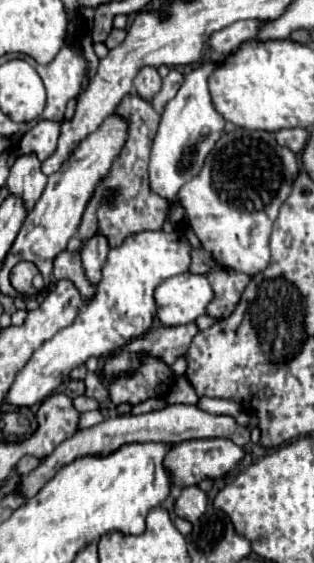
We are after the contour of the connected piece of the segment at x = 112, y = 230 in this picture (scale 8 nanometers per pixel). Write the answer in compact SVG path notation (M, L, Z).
M129 95L121 101L121 105L117 107L117 113L121 117L127 119L129 123L129 137L127 143L121 151L121 155L117 157L117 161L113 163L113 169L109 173L109 177L105 177L105 181L99 183L99 187L95 189L95 195L91 197L85 213L83 213L83 221L79 225L79 237L81 241L87 241L89 237L103 233L109 239L111 247L121 245L121 241L125 241L125 237L139 233L139 231L157 231L163 227L165 223L165 213L169 211L169 201L165 201L163 197L155 195L149 189L149 175L147 175L147 165L149 165L149 155L151 155L151 145L153 145L153 137L157 133L157 125L159 125L159 113L155 113L155 109L151 107L149 101L137 97L137 95Z

